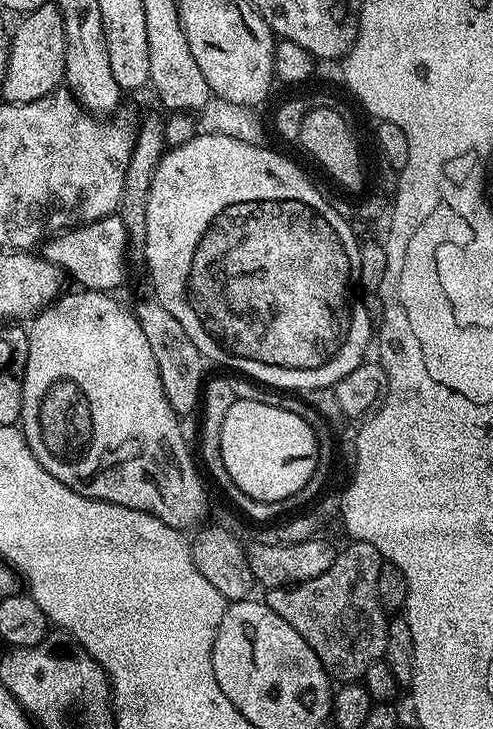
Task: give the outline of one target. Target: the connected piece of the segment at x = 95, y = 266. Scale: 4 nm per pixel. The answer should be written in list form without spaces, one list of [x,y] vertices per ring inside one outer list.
[[[113,214],[102,218],[101,220],[90,220],[86,224],[81,224],[74,228],[55,233],[43,241],[42,255],[44,259],[50,263],[60,267],[61,272],[72,276],[77,280],[81,289],[90,292],[106,292],[111,293],[112,288],[116,288],[124,280],[124,275],[128,272],[128,259],[130,253],[128,251],[128,235],[126,234],[126,226],[122,226],[122,218],[118,214]]]

